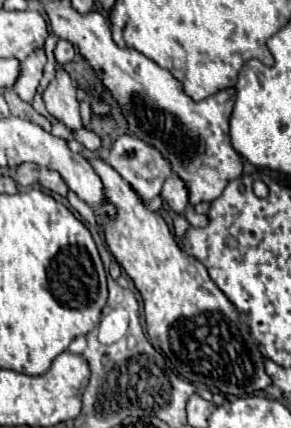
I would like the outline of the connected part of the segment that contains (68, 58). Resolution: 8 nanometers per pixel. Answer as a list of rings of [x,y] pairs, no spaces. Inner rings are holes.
[[[58,40],[54,54],[56,54],[56,62],[58,62],[58,64],[66,64],[66,62],[72,62],[76,50],[74,50],[74,46],[72,46],[70,42],[66,42],[66,40]]]

